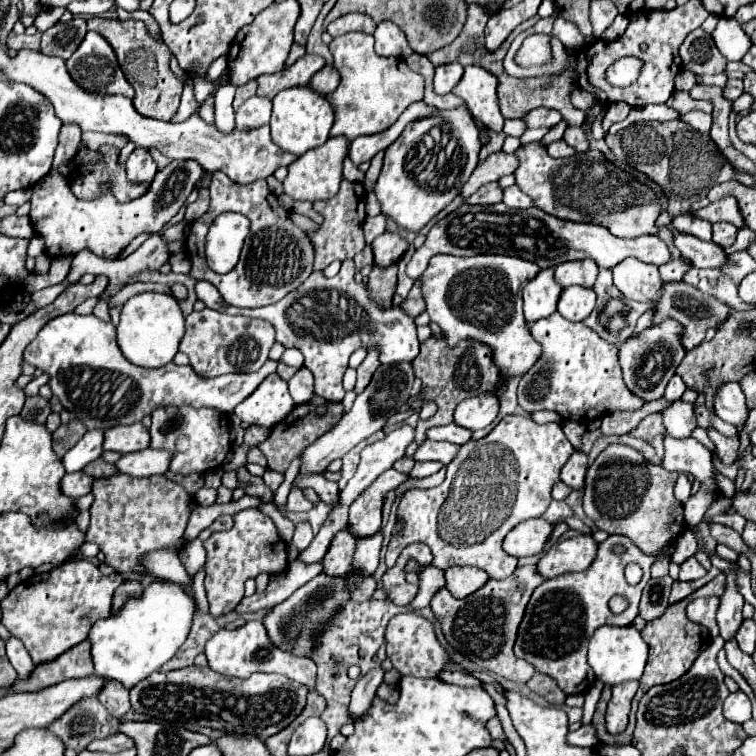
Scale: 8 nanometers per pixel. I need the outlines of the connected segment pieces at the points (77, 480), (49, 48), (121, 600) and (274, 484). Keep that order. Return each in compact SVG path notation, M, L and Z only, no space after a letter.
M84 471L66 473L62 479L62 493L70 495L70 497L82 497L92 491L92 483L94 483L94 479L90 475L86 475Z
M74 17L68 23L56 23L42 33L42 47L44 55L70 59L70 55L78 49L86 35L86 21L82 17Z
M124 581L114 595L114 603L112 603L114 613L118 613L128 599L138 599L140 595L142 595L142 585L138 581Z
M267 468L262 478L263 478L264 483L273 492L275 492L277 488L280 486L280 484L283 482L284 474Z

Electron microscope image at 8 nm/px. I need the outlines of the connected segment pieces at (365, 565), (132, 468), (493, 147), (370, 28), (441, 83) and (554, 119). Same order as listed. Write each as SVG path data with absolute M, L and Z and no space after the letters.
M378 531L374 539L356 539L354 567L358 567L358 573L372 575L376 571L380 547L382 547L382 531Z
M144 449L144 451L122 455L116 467L118 471L132 477L152 477L152 475L164 475L170 467L170 459L172 459L170 451Z
M474 119L474 122L480 131L486 131L487 135L489 136L489 142L486 145L482 146L479 153L479 162L482 162L490 154L502 150L506 134L503 131L500 132L492 131L491 129L488 129L484 124L482 124L480 121L476 119Z
M348 13L336 21L332 21L326 31L332 35L332 37L338 37L338 35L344 35L344 33L350 33L350 31L362 31L362 33L368 33L372 35L376 29L376 23L364 15L364 13Z
M460 63L438 65L438 67L436 67L436 75L434 75L434 91L436 91L438 95L450 93L450 91L458 85L462 73L464 73L464 67L462 67Z
M534 109L530 111L530 115L526 115L526 125L528 127L554 127L558 121L562 119L562 115L558 115L558 111L550 111L550 109Z

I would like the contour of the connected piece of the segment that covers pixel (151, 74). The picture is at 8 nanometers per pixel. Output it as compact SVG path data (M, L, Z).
M92 17L88 19L88 29L98 31L116 51L118 63L134 87L136 95L132 97L134 109L152 119L162 119L168 121L174 117L180 105L180 95L182 95L182 81L170 71L170 49L164 45L164 41L156 41L148 35L146 27L142 21L128 19L128 21L114 21L114 19L100 19Z

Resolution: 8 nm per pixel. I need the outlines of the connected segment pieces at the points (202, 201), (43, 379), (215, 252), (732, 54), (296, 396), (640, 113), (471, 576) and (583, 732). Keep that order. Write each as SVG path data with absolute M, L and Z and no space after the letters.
M200 189L200 197L196 203L187 205L185 212L185 220L188 223L194 222L200 218L209 209L210 193L209 189Z
M42 373L42 375L36 377L36 379L32 379L32 381L24 387L26 397L30 397L30 395L38 395L38 389L40 389L42 385L46 385L46 383L48 383L48 375L46 375L46 373Z
M238 213L220 215L206 237L206 259L214 273L228 273L236 267L250 221Z
M718 19L716 29L712 31L712 39L718 47L718 51L728 59L728 61L740 61L748 49L752 47L748 35L740 27L736 19Z
M304 367L288 381L290 385L290 395L294 399L294 405L300 403L310 403L314 397L314 379L310 375L310 371L306 371Z
M651 104L646 105L643 108L632 108L628 117L624 119L624 121L615 123L611 126L608 133L616 134L618 131L627 128L632 123L637 121L670 121L670 120L678 120L680 114L668 107L666 104Z
M450 567L446 569L446 587L456 599L464 599L486 583L486 571L478 567Z
M592 723L582 725L578 731L572 731L572 733L568 735L568 741L570 741L572 745L582 745L582 747L592 747L592 749L600 743L598 737L596 737L596 729L594 729Z

